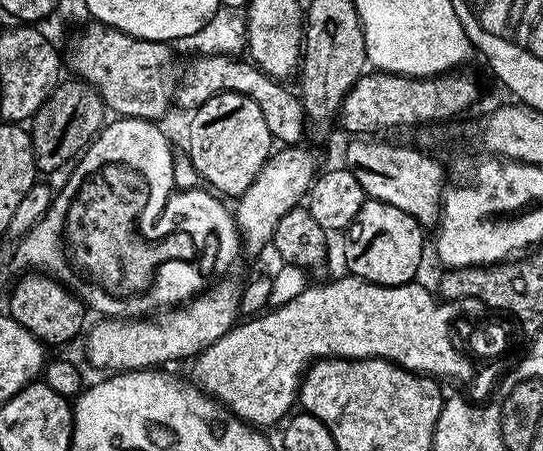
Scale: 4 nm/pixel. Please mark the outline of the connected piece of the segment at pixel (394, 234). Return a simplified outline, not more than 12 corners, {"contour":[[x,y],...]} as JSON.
{"contour":[[367,199],[345,232],[346,271],[412,283],[424,225]]}

